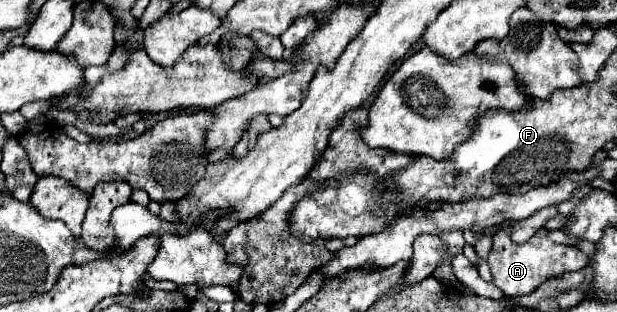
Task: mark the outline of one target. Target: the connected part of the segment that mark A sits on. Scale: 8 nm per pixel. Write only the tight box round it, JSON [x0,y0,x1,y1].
[489,220,589,296]

